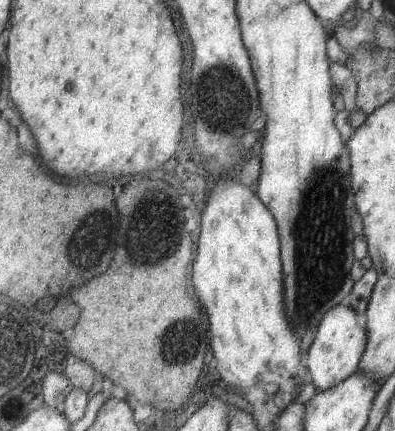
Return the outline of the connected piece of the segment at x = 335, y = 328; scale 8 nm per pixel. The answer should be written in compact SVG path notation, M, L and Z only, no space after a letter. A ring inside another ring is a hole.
M338 305L328 310L318 324L315 337L304 359L314 388L317 391L328 390L335 384L344 382L348 376L352 376L357 371L364 344L366 344L366 332L362 326L356 324L356 312L352 308Z

